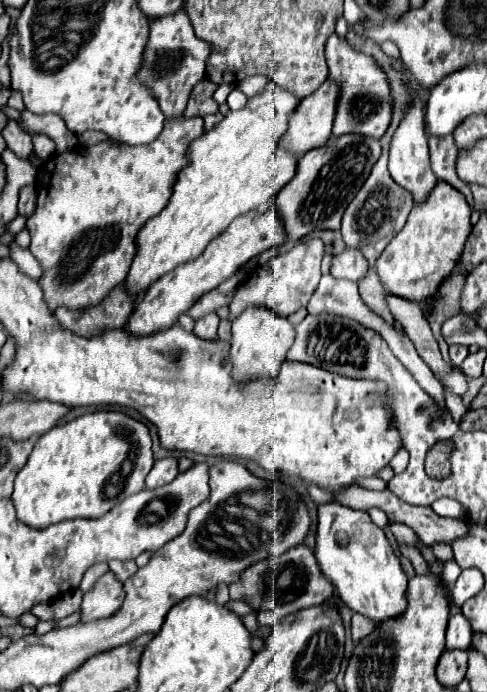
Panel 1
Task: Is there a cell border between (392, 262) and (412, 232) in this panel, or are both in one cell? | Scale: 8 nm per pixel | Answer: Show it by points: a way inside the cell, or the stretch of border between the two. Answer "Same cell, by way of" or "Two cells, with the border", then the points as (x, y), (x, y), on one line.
Same cell, by way of (408, 250)

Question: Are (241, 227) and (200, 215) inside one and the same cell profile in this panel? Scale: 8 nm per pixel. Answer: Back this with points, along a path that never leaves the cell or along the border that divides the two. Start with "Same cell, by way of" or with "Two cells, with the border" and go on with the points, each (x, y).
Two cells, with the border (179, 266), (199, 258), (200, 254), (206, 249), (206, 246), (214, 238), (222, 234), (238, 216), (268, 207)

